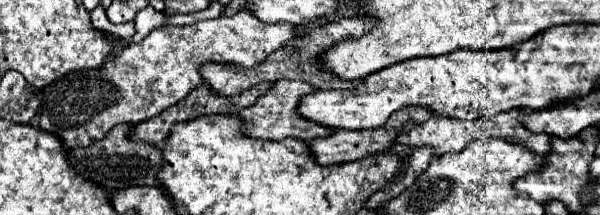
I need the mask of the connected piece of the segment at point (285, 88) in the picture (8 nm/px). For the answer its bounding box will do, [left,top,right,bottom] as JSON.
[238,81,334,141]

